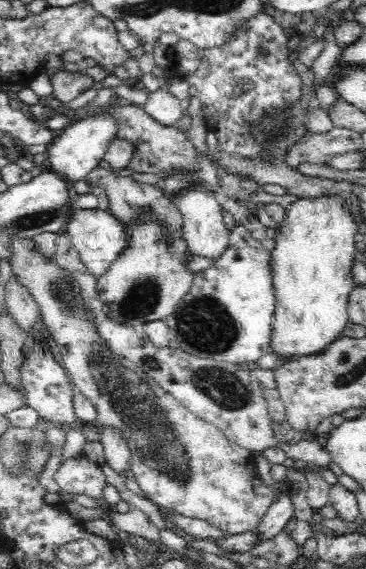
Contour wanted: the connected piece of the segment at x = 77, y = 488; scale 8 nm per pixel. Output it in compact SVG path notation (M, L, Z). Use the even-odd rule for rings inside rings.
M83 456L71 457L62 462L53 477L62 492L84 494L102 500L102 491L107 485L102 467Z

